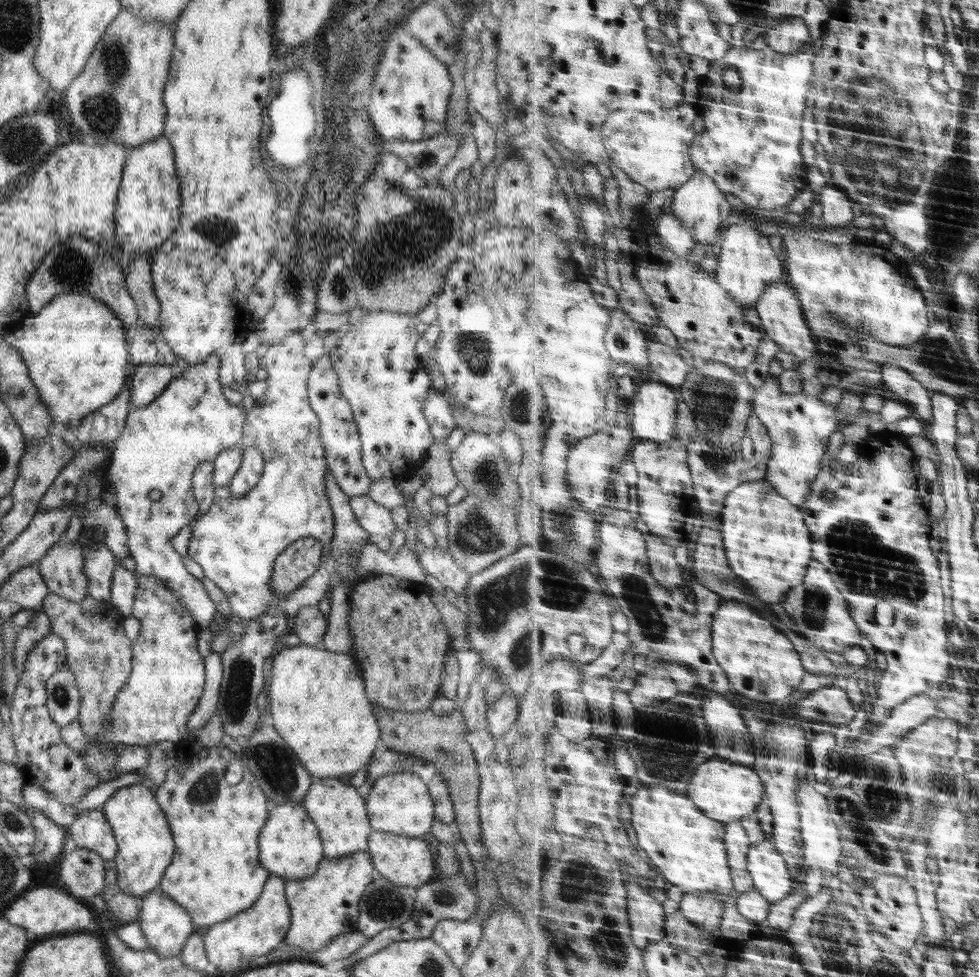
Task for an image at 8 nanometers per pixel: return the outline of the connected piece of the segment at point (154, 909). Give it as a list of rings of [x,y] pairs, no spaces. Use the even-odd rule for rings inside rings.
[[[156,888],[141,897],[139,909],[139,918],[136,922],[146,935],[150,948],[149,957],[152,957],[154,953],[158,953],[162,957],[180,955],[188,937],[197,931],[196,926],[192,923],[190,913],[160,888]]]

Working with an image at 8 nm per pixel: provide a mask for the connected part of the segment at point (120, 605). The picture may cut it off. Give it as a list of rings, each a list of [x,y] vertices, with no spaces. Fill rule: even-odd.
[[[117,564],[111,580],[112,606],[122,614],[129,617],[132,614],[132,606],[136,598],[137,582],[132,571]]]

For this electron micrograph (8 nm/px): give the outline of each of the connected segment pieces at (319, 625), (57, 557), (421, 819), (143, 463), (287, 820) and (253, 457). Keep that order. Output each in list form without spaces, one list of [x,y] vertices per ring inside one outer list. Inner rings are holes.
[[[302,606],[296,616],[291,618],[291,624],[300,642],[314,647],[322,644],[322,637],[328,629],[326,619],[317,606]]]
[[[62,539],[52,545],[38,563],[38,572],[48,590],[72,602],[82,601],[88,595],[81,549],[77,541]]]
[[[412,771],[380,776],[370,787],[366,798],[366,814],[372,830],[392,832],[407,837],[430,838],[434,822],[434,801],[426,784]]]
[[[213,358],[202,363],[189,365],[156,399],[144,407],[134,407],[125,420],[122,434],[114,441],[112,461],[102,474],[102,484],[114,490],[116,494],[117,513],[126,528],[129,554],[136,562],[136,574],[140,576],[156,576],[170,592],[178,598],[178,602],[190,612],[197,628],[202,630],[212,626],[214,616],[218,614],[216,605],[208,596],[201,580],[186,570],[180,555],[172,547],[172,537],[180,530],[191,525],[198,515],[198,502],[191,486],[191,478],[196,467],[204,461],[214,462],[223,450],[239,446],[243,436],[245,415],[239,405],[228,402],[220,383],[219,361]],[[152,490],[162,492],[159,500],[150,500],[148,494]]]
[[[277,804],[272,808],[258,838],[259,860],[270,874],[286,881],[302,880],[312,876],[324,859],[320,831],[310,819],[303,804]]]
[[[256,445],[244,447],[240,468],[229,484],[230,495],[232,497],[246,495],[252,487],[256,486],[262,472],[264,472],[262,451]]]

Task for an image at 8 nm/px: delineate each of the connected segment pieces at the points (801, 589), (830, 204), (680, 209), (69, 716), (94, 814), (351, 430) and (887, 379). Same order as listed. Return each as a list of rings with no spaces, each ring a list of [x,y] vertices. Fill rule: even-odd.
[[[814,559],[806,582],[789,592],[782,605],[786,606],[785,610],[788,610],[792,614],[792,618],[798,622],[802,634],[808,640],[814,640],[814,644],[818,644],[820,648],[844,652],[844,648],[860,644],[864,638],[860,626],[856,624],[856,620],[850,614],[850,606],[848,606],[844,594],[838,590],[830,570],[820,560]]]
[[[828,184],[823,188],[819,196],[821,200],[817,203],[817,208],[823,218],[828,220],[828,224],[846,226],[856,218],[854,208],[852,208],[852,200],[848,198],[846,192],[838,190],[838,187],[834,188],[834,186]]]
[[[697,171],[697,173],[687,183],[682,184],[676,189],[674,200],[667,209],[668,212],[674,213],[676,217],[680,217],[684,221],[684,227],[690,227],[697,236],[698,244],[711,244],[707,250],[717,250],[719,244],[716,241],[716,234],[720,228],[724,228],[723,224],[728,216],[732,214],[732,204],[726,199],[726,193],[718,187],[718,182],[714,177],[704,173],[704,171]]]
[[[67,663],[48,679],[46,696],[48,711],[61,729],[79,718],[80,693],[76,686],[76,677]]]
[[[97,809],[80,813],[69,826],[70,837],[78,847],[96,852],[105,862],[118,853],[116,839],[104,813]]]
[[[324,354],[315,364],[312,364],[307,390],[310,406],[319,418],[319,431],[325,448],[324,458],[336,484],[346,496],[368,495],[372,480],[368,478],[361,459],[361,440],[357,424],[349,403],[341,396],[339,381],[328,354]]]
[[[892,363],[876,366],[883,375],[884,384],[890,394],[898,395],[919,414],[918,418],[934,420],[932,391],[910,374],[905,368]]]

